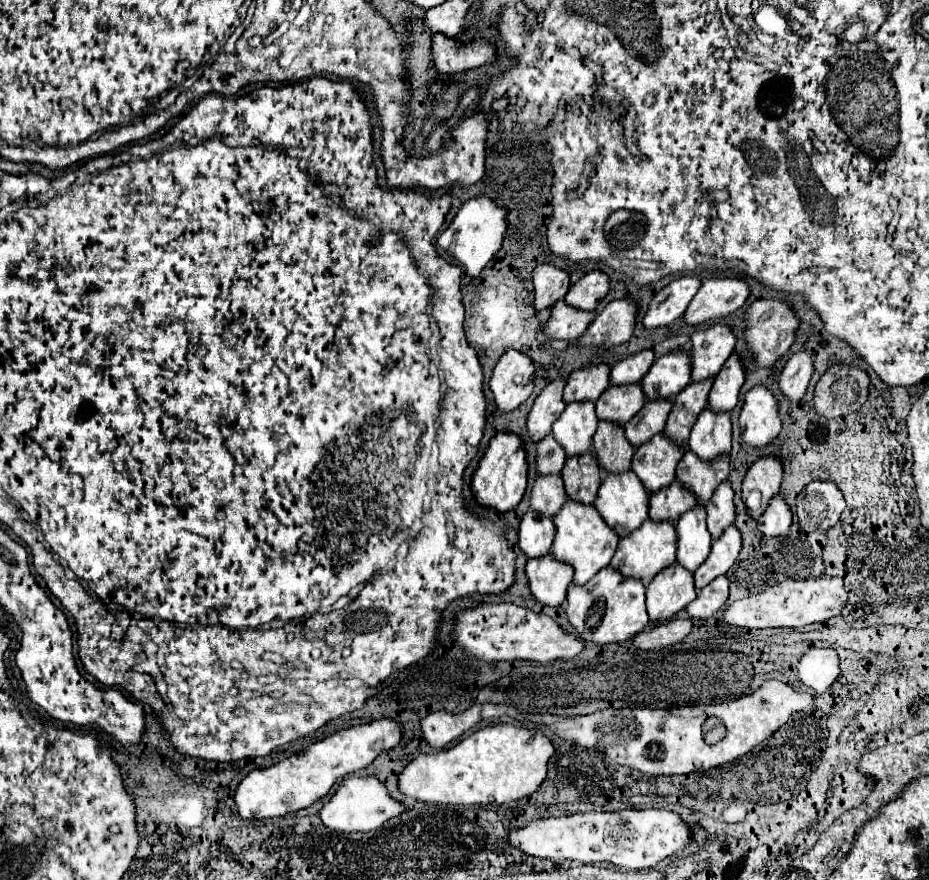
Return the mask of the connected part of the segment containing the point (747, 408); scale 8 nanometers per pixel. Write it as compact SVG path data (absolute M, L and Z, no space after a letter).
M757 385L745 393L739 417L741 437L751 447L763 447L781 431L777 399L765 385Z

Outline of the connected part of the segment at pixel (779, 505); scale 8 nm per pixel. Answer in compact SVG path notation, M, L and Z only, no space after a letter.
M775 495L771 499L765 513L757 521L757 525L759 525L759 531L765 533L767 537L779 537L779 535L789 533L791 509L789 509L789 505L785 503L785 499L781 495Z

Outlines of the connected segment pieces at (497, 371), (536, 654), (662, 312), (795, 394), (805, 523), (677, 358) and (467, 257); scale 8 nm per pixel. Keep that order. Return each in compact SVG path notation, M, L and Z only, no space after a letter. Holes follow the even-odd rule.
M517 349L505 351L493 369L489 387L499 411L513 411L533 393L533 361Z
M485 603L457 613L455 639L465 647L468 655L487 662L518 659L545 663L547 659L571 659L585 647L583 639L565 633L551 617L513 603Z
M695 275L673 279L649 303L647 315L643 319L645 327L663 327L673 323L677 317L685 313L689 301L695 297L699 287L701 287L701 279Z
M809 351L795 353L779 377L779 389L793 401L799 401L805 395L805 389L813 377L813 357Z
M811 481L803 491L797 495L797 517L801 529L805 533L831 529L845 509L845 499L839 487L831 481Z
M675 349L659 357L649 373L643 377L641 385L649 399L677 395L683 387L691 383L691 357L685 349Z
M479 195L469 199L455 215L455 219L451 221L451 225L439 235L437 243L439 247L447 249L467 271L467 275L477 277L483 267L493 259L493 255L501 249L505 231L509 227L507 221L507 209L497 207L487 195ZM501 235L501 237L499 237Z

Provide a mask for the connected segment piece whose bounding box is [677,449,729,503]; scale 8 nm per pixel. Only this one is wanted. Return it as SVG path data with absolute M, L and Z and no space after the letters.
M691 449L683 455L677 465L677 479L697 495L699 503L707 503L721 481L729 475L729 455L715 463L703 463Z

